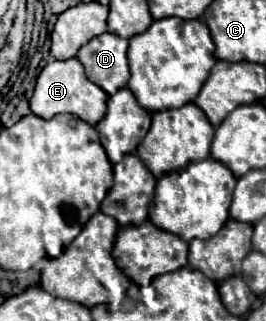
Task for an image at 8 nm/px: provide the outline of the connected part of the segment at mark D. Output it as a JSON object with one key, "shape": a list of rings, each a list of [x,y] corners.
{"shape":[[[105,32],[95,36],[85,46],[81,46],[77,58],[85,66],[85,74],[93,84],[103,88],[107,94],[117,92],[127,86],[129,66],[127,66],[127,40]]]}

